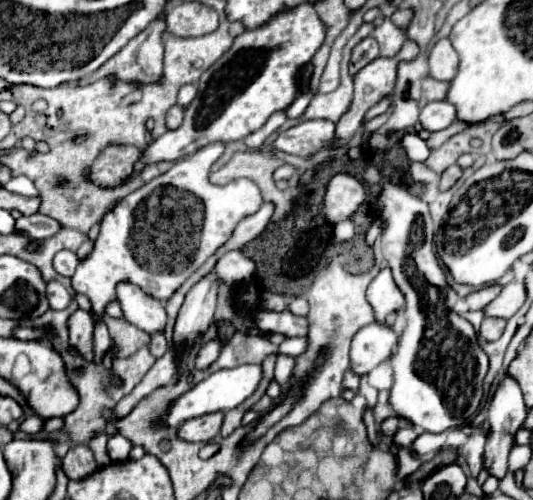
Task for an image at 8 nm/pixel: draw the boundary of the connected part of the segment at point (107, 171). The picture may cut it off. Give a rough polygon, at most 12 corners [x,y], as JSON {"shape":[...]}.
{"shape":[[100,153],[90,167],[98,187],[118,187],[140,153]]}

